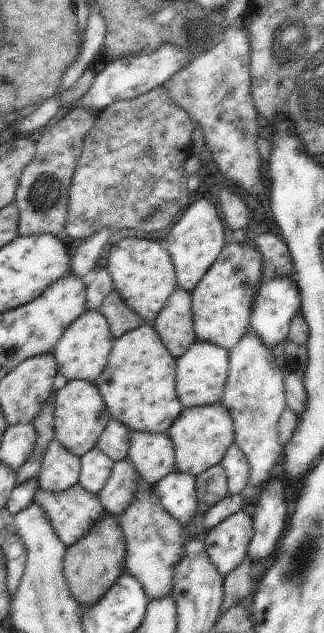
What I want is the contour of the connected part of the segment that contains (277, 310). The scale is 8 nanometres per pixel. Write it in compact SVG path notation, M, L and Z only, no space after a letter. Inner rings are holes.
M295 274L273 278L258 288L250 329L273 350L274 346L288 339L291 322L300 313L301 306Z

